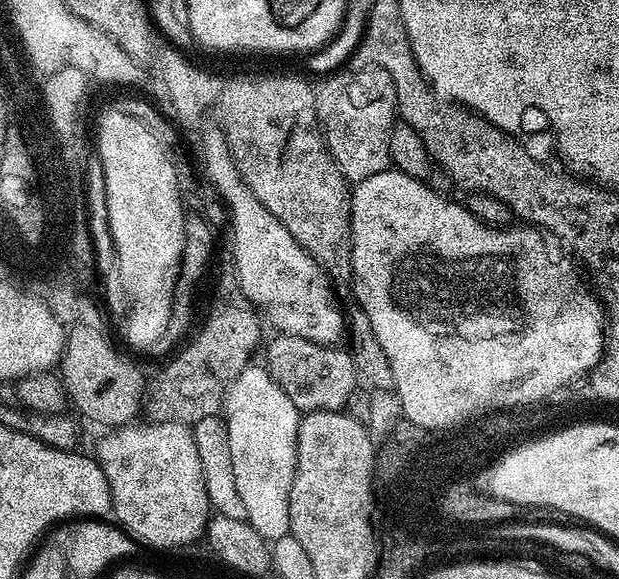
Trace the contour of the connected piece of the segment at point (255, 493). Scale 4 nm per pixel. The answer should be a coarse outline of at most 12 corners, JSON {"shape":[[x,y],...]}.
{"shape":[[261,365],[223,418],[250,524],[289,534],[297,406]]}

